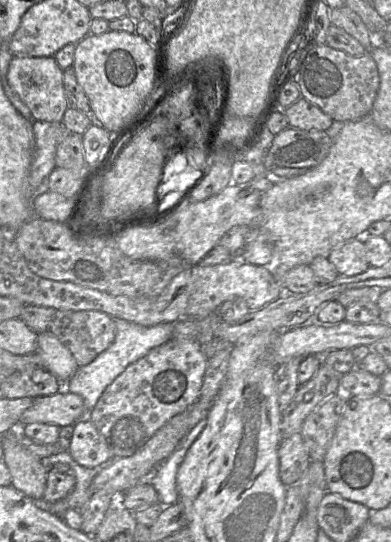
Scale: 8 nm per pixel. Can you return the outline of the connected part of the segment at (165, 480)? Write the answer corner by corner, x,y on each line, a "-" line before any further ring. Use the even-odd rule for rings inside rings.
207,418
201,419
185,436
177,449
159,466
150,476
150,482
156,489
159,496
159,503
168,506
179,500
176,475
178,468
185,458
185,455
193,442
200,435
207,424

